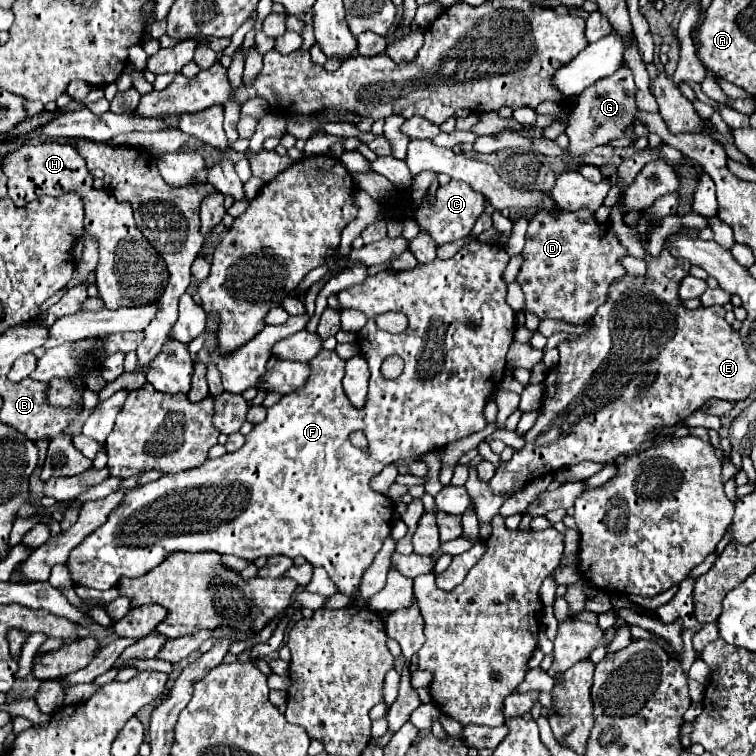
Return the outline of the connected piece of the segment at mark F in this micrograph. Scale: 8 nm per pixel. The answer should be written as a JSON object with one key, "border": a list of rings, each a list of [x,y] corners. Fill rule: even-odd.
{"border":[[[468,242],[466,246],[462,246],[462,250],[450,258],[450,260],[434,260],[430,264],[420,264],[412,270],[406,272],[396,272],[396,274],[388,274],[378,272],[376,276],[366,278],[362,284],[350,286],[342,292],[338,292],[338,300],[342,308],[356,308],[362,310],[368,316],[368,324],[358,332],[358,342],[360,342],[360,352],[364,354],[364,358],[368,360],[370,366],[370,388],[368,388],[368,396],[366,396],[366,404],[362,410],[356,410],[350,402],[348,396],[342,390],[342,376],[344,376],[344,360],[336,354],[336,352],[324,352],[320,350],[320,354],[316,354],[316,358],[312,358],[308,362],[310,366],[310,376],[308,382],[300,388],[294,390],[290,394],[284,394],[272,408],[268,408],[268,416],[264,422],[256,424],[252,428],[252,432],[246,436],[246,444],[232,452],[232,454],[224,454],[222,458],[216,460],[206,460],[202,466],[186,470],[186,472],[178,472],[178,474],[164,474],[162,478],[158,478],[156,482],[148,482],[144,486],[136,486],[134,490],[130,490],[130,494],[124,496],[124,502],[120,502],[120,506],[116,506],[116,510],[112,510],[112,514],[108,516],[108,522],[104,522],[104,526],[96,528],[92,534],[88,534],[88,538],[84,538],[84,542],[80,542],[80,546],[76,546],[76,550],[72,550],[72,554],[68,556],[68,570],[72,576],[74,586],[84,586],[84,588],[94,588],[94,590],[108,590],[118,586],[120,578],[140,578],[144,574],[148,574],[152,568],[156,568],[168,554],[174,552],[218,552],[218,554],[234,554],[238,558],[250,560],[254,562],[260,556],[276,556],[276,554],[284,554],[288,558],[296,558],[296,556],[304,556],[312,566],[322,566],[328,576],[334,580],[334,584],[338,586],[338,590],[346,596],[354,596],[354,592],[358,590],[360,578],[364,574],[364,570],[372,564],[374,556],[378,554],[384,538],[390,534],[390,526],[392,526],[392,514],[394,514],[394,502],[378,492],[374,492],[368,482],[372,476],[380,474],[384,466],[394,464],[396,460],[406,460],[406,458],[414,458],[414,456],[422,456],[426,452],[436,452],[442,450],[444,446],[448,446],[454,440],[460,440],[464,436],[470,436],[474,432],[480,432],[486,426],[486,418],[484,418],[484,406],[488,396],[492,396],[496,392],[496,388],[500,386],[502,378],[504,378],[504,366],[506,366],[506,352],[514,340],[514,310],[506,304],[506,282],[502,280],[502,272],[508,266],[508,254],[504,250],[502,244],[484,244],[484,242]],[[384,312],[402,312],[408,318],[408,328],[400,334],[390,334],[386,330],[380,330],[374,322],[374,316],[384,314]],[[474,320],[478,326],[472,328],[468,322]],[[390,354],[398,354],[404,360],[404,372],[394,378],[388,380],[380,374],[380,366],[384,362],[384,358],[388,358]],[[352,432],[364,432],[364,436],[368,438],[368,452],[358,450],[356,446],[350,444],[350,434]]]}

